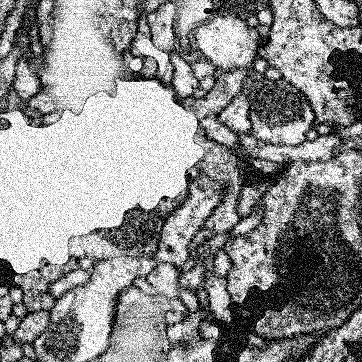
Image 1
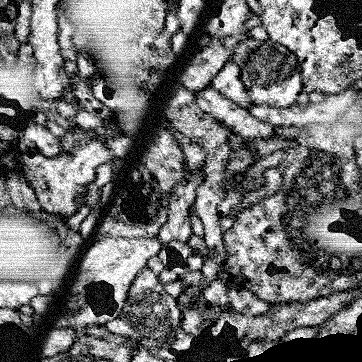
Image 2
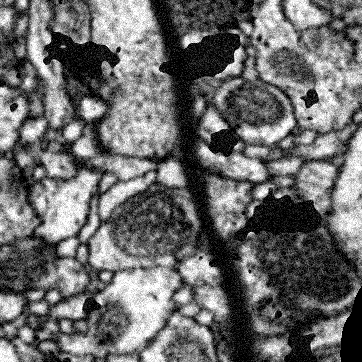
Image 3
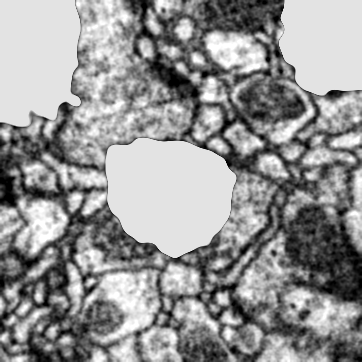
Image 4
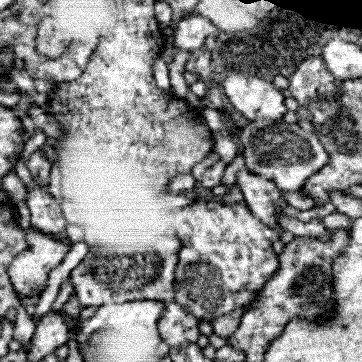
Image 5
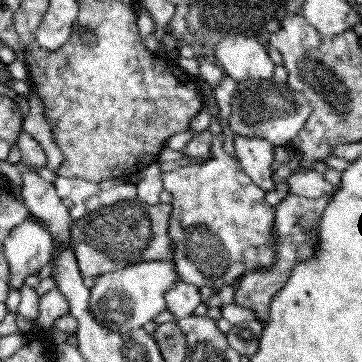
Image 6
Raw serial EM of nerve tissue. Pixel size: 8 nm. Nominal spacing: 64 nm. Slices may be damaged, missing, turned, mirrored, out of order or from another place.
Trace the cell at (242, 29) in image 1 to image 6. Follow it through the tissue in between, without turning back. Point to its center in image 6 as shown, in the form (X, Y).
(245, 59)

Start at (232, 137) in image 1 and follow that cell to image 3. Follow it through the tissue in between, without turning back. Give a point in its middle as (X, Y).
(230, 163)

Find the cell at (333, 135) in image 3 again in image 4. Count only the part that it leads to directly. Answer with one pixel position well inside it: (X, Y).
(349, 141)

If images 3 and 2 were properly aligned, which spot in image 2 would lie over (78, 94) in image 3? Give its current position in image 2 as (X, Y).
(75, 78)

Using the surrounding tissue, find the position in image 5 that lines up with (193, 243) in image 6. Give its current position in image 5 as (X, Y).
(194, 281)

